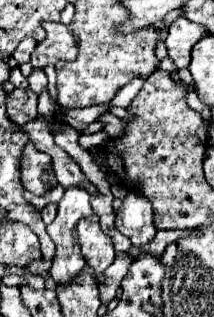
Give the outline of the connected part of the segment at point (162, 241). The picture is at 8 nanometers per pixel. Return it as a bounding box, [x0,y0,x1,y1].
[148,230,188,256]

